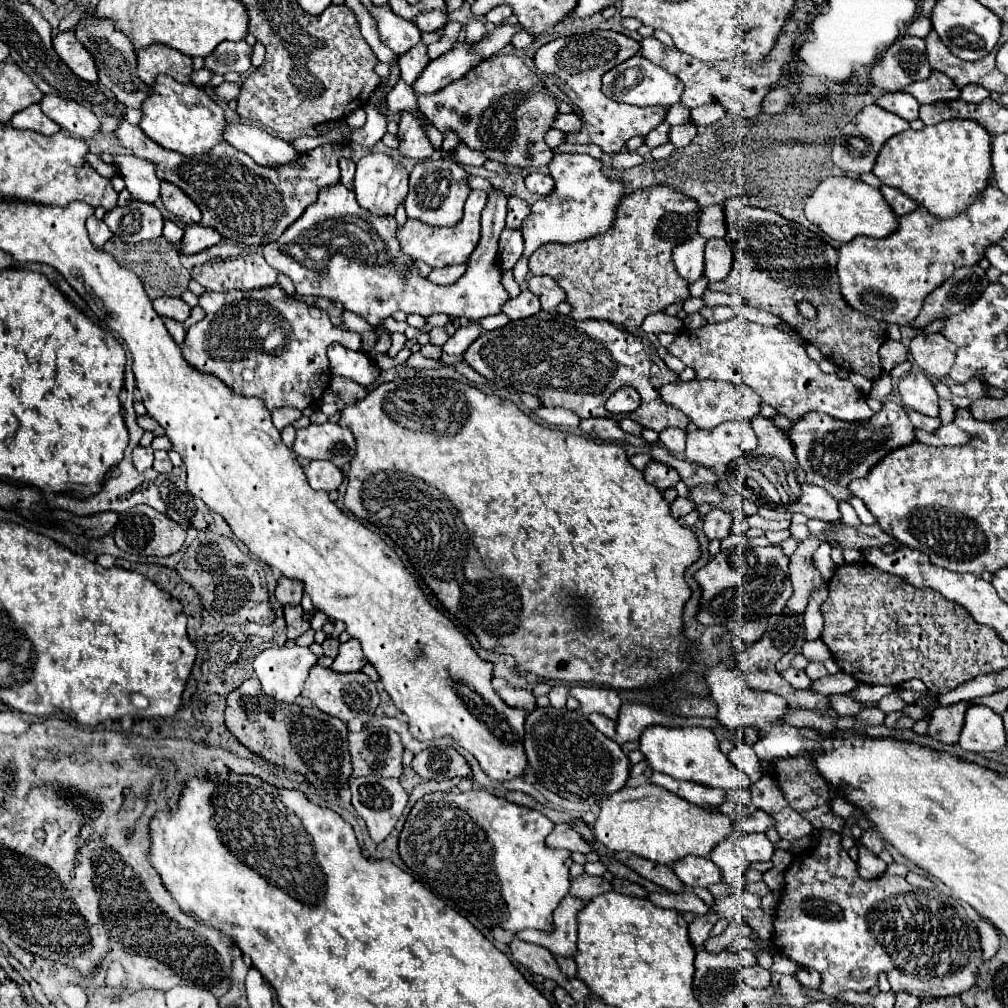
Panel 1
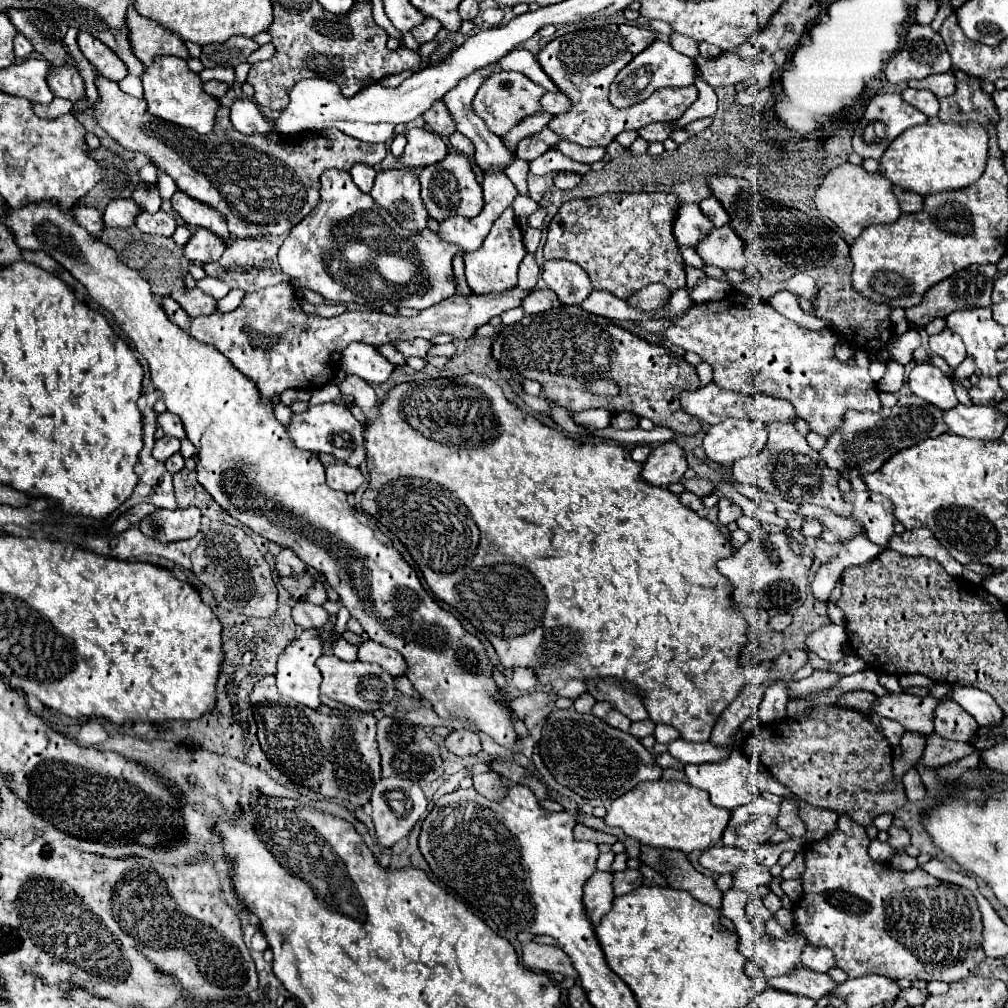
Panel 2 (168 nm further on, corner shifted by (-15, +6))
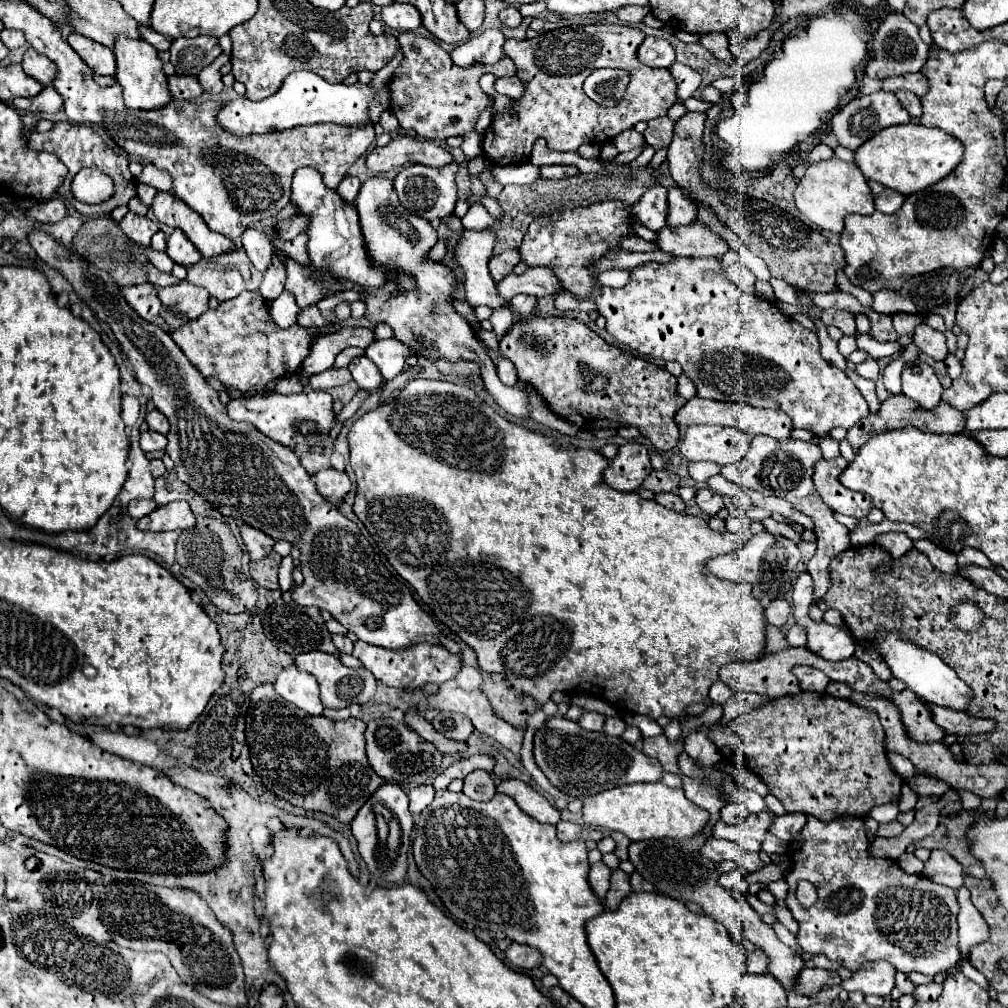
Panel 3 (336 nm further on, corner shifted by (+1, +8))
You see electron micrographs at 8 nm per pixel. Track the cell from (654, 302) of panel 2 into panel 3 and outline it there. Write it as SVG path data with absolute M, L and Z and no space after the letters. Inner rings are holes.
M676 257L672 263L640 265L632 271L632 279L626 287L598 287L594 301L598 313L606 317L608 333L634 351L664 361L678 361L684 373L694 381L700 397L780 409L790 415L794 429L812 431L814 437L824 437L834 427L850 429L870 413L864 397L848 375L822 359L816 333L780 313L770 301L732 285L720 271L720 259Z

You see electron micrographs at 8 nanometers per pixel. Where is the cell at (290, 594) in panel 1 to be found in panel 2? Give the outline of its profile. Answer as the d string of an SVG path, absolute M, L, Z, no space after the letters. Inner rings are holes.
M280 547L280 553L276 555L274 563L276 563L278 575L282 575L282 577L296 577L298 573L304 573L306 571L306 565L288 547Z

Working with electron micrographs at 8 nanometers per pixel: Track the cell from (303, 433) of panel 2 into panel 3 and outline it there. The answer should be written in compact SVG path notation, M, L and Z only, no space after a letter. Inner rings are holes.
M308 389L298 395L272 393L272 395L254 395L248 399L232 399L226 405L226 409L234 421L252 423L258 431L282 443L284 447L326 445L336 417L336 411L332 409L332 397L326 391L316 391L316 389Z

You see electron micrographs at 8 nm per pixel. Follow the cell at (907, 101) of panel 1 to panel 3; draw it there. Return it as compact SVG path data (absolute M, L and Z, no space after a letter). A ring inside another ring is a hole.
M898 91L896 93L898 101L904 105L904 109L912 115L912 117L920 117L922 115L922 105L920 105L920 97L910 93L910 91Z

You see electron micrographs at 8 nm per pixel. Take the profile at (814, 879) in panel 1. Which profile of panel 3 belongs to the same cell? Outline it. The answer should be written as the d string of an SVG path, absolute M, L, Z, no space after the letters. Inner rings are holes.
M808 817L798 837L788 845L788 859L792 863L792 869L786 875L786 883L790 885L786 903L800 925L796 941L806 953L822 953L830 961L842 963L842 967L850 969L852 973L858 971L866 961L884 959L896 971L916 971L934 977L956 967L956 963L960 961L956 923L958 901L954 889L932 883L930 879L920 875L908 875L898 867L894 859L870 857L868 835L860 817L842 817L834 821L820 821L816 817ZM804 879L810 881L818 893L818 901L808 909L802 907L796 899L796 887Z

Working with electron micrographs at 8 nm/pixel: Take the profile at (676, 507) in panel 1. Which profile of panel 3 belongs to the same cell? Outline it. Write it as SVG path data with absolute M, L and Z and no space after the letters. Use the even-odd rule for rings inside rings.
M658 493L656 497L654 497L654 501L656 503L660 503L660 505L664 505L666 509L672 509L672 511L684 511L686 509L686 505L684 505L684 501L680 499L680 495L676 495L676 493Z

